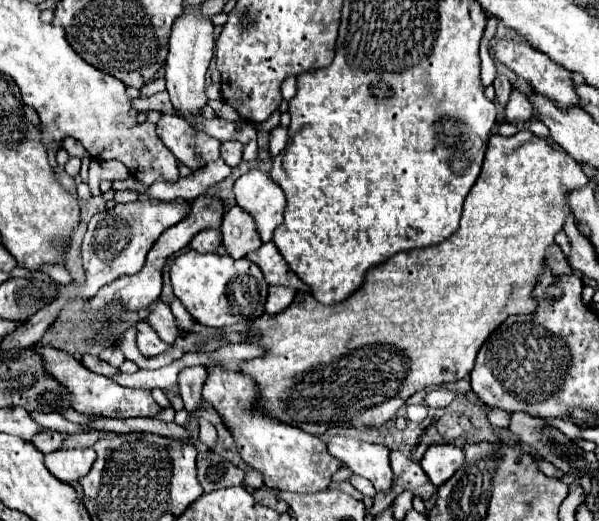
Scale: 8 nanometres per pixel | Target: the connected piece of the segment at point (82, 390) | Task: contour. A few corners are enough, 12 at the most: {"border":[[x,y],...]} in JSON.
{"border":[[36,344],[76,412],[156,416],[148,390],[114,384],[72,354]]}

